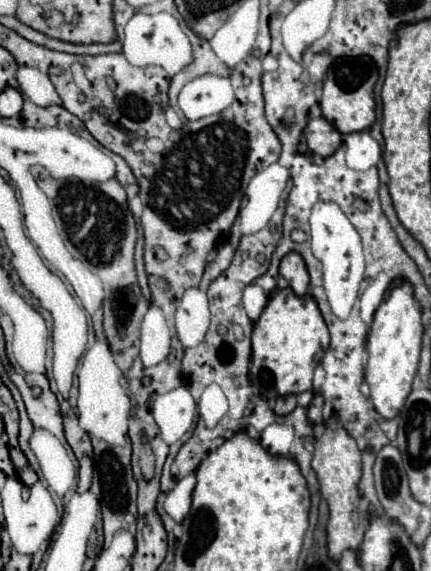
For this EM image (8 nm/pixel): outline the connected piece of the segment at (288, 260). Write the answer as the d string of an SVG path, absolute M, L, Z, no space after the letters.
M288 253L284 255L282 263L280 263L280 275L288 281L288 285L294 289L296 295L306 295L308 291L308 269L304 259L298 253Z

